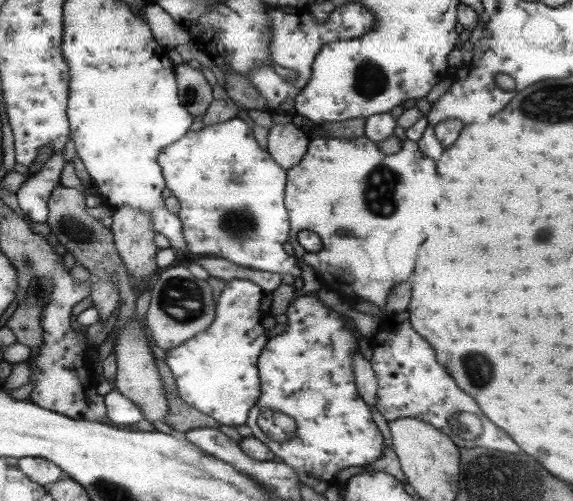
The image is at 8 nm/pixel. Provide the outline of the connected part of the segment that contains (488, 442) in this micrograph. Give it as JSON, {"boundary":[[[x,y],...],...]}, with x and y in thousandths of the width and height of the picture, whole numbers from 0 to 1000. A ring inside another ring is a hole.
{"boundary":[[[716,639],[702,645],[677,645],[675,657],[667,657],[658,681],[653,685],[647,723],[654,750],[660,756],[658,820],[682,842],[698,834],[731,834],[738,842],[750,844],[759,856],[771,858],[780,866],[803,896],[812,892],[846,892],[846,896],[878,896],[885,904],[906,904],[906,892],[895,884],[895,876],[878,860],[867,856],[832,812],[829,796],[808,784],[791,752],[777,741],[759,711],[757,693],[731,669]],[[815,822],[829,826],[843,846],[843,864],[834,880],[810,878],[801,872],[784,846],[791,830]]]}

